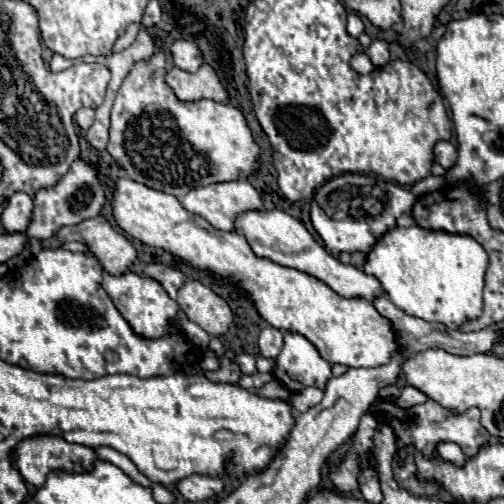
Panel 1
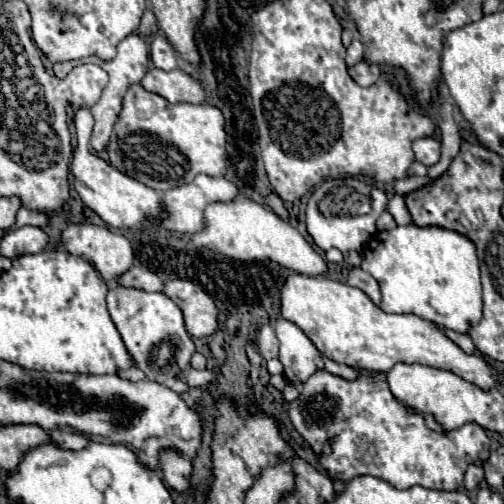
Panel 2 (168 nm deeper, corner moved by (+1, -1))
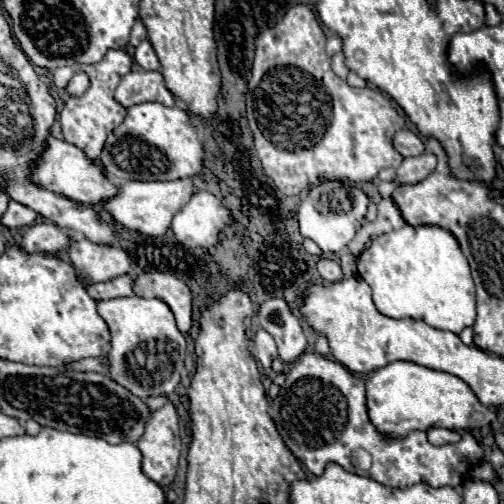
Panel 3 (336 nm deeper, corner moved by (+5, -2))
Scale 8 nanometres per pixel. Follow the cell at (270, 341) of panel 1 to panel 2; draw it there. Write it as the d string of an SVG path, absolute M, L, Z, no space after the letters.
M263 325L259 329L259 351L265 359L273 359L279 355L279 341L271 325Z

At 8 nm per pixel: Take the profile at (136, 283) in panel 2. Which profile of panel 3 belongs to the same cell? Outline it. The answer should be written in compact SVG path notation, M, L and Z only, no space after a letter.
M129 274L117 276L113 280L109 280L109 282L103 282L103 284L91 284L87 290L89 290L89 294L95 300L109 300L109 298L133 296L135 294L135 290L133 290L133 278Z

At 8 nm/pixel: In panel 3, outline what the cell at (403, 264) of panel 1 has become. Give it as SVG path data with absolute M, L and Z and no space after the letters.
M409 226L377 236L369 248L365 248L357 258L359 276L371 286L373 302L377 310L389 318L413 318L423 320L433 328L449 330L461 334L463 328L475 324L475 286L471 280L467 258L463 256L459 242L451 232L435 226Z

